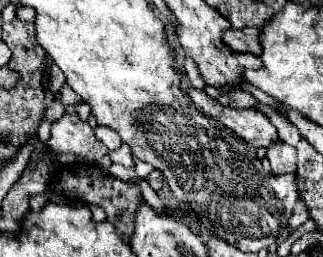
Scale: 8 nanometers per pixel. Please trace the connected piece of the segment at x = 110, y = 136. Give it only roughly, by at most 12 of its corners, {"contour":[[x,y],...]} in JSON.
{"contour":[[98,125],[98,137],[110,151],[122,145],[116,131]]}

